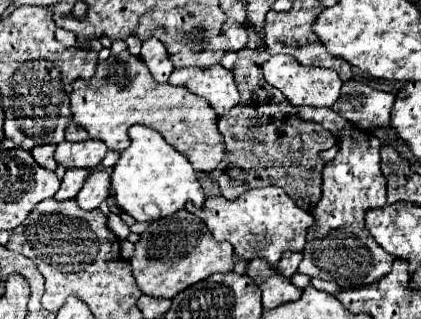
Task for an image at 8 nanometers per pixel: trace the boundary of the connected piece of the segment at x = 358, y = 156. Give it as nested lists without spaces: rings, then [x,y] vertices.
[[[299,107],[297,111],[301,119],[321,123],[335,137],[343,135],[343,139],[337,139],[341,141],[341,153],[337,153],[337,157],[323,169],[323,197],[315,207],[315,225],[311,227],[315,235],[307,235],[303,261],[297,271],[309,277],[335,281],[343,289],[367,287],[377,279],[383,279],[395,261],[375,243],[365,227],[365,213],[385,205],[385,179],[379,167],[381,141],[373,133],[359,131],[347,123],[331,107]]]

